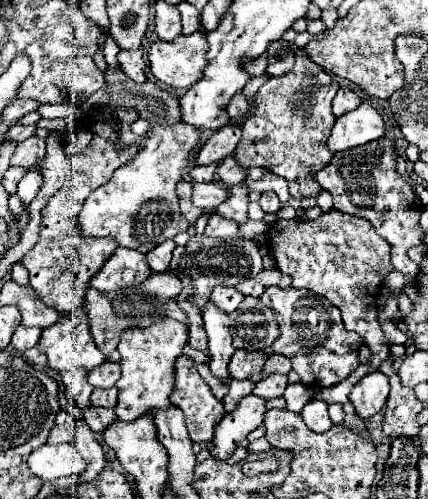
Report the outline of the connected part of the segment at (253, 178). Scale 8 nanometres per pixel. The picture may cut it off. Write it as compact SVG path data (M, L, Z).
M249 168L247 170L247 180L243 182L243 186L247 190L257 190L257 192L267 192L273 190L281 202L287 202L289 190L287 190L287 180L275 176L273 172L265 170L265 168Z

